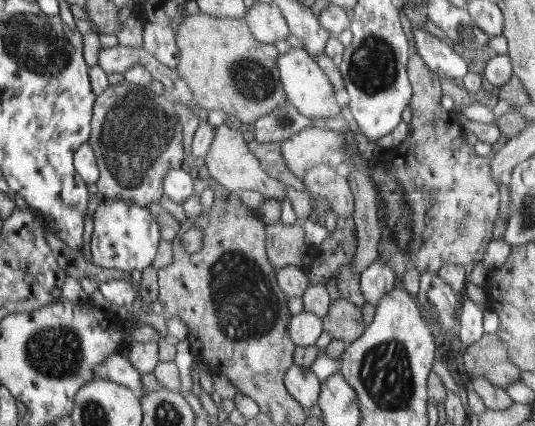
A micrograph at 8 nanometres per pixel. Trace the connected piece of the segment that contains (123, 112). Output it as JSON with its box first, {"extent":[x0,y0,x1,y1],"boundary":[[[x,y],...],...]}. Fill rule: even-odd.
{"extent":[87,80,188,206],"boundary":[[[124,80],[108,87],[94,105],[91,135],[87,143],[95,153],[99,167],[98,191],[107,199],[148,206],[158,203],[164,194],[163,179],[170,169],[188,166],[184,153],[184,121],[176,113],[176,101],[160,96],[148,85]]]}

